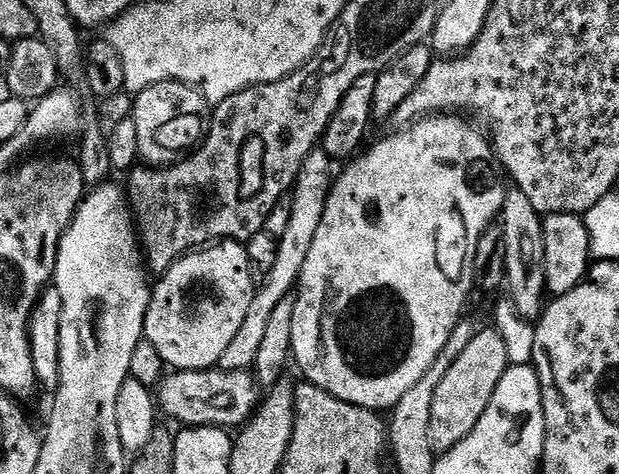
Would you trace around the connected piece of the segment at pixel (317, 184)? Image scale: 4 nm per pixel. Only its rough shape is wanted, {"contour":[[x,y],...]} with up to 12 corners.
{"contour":[[321,147],[294,180],[276,264],[220,365],[250,369],[268,319],[295,292],[336,180]]}

